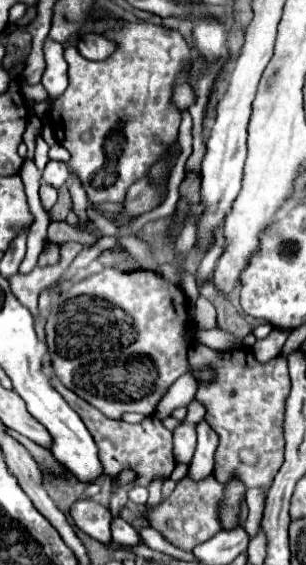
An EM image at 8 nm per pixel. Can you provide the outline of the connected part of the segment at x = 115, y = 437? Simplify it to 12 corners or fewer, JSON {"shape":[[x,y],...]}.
{"shape":[[53,377],[91,433],[107,475],[171,475],[173,437],[157,417],[113,421]]}

